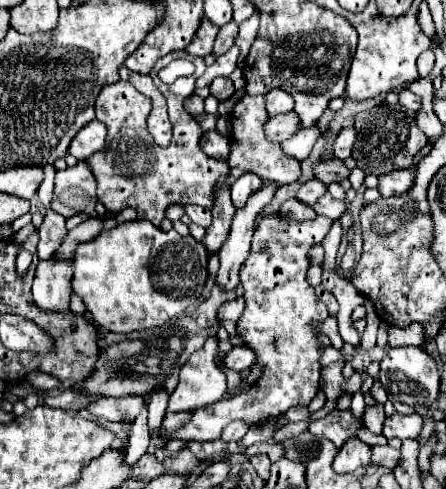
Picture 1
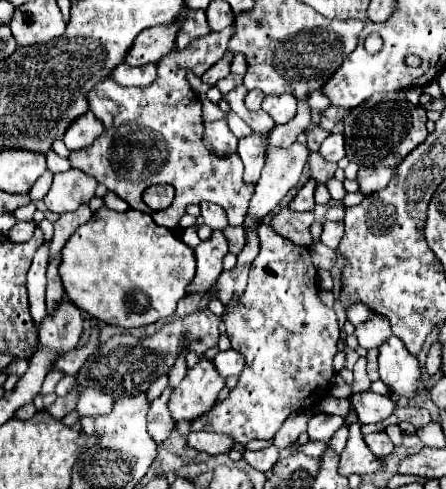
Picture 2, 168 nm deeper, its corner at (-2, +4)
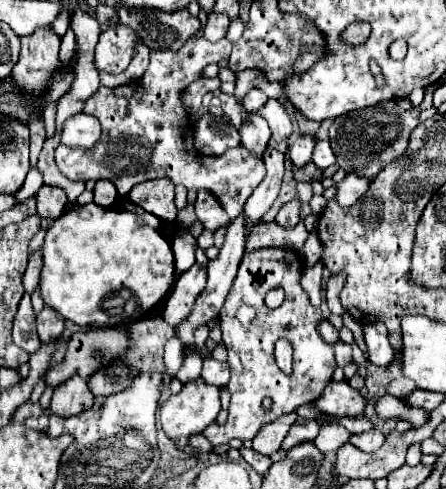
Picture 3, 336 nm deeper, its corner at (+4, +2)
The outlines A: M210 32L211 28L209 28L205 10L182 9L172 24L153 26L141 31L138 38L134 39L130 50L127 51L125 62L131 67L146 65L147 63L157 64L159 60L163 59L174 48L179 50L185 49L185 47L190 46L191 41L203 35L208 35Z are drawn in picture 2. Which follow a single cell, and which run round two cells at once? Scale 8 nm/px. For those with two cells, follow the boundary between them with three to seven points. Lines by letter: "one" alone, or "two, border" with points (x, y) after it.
A: two, border (172, 24), (176, 23), (178, 25), (174, 36), (175, 47)

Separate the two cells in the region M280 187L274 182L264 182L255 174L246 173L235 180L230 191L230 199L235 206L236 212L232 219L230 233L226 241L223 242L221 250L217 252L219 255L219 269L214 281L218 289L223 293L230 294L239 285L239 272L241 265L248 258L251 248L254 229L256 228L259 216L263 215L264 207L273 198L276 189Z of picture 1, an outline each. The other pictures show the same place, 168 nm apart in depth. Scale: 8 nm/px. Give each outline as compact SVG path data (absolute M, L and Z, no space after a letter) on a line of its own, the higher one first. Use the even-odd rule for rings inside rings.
M246 173L235 180L230 191L230 199L236 210L245 207L248 203L249 196L253 196L254 192L262 189L262 180L255 174Z
M274 182L262 183L262 189L249 196L245 207L236 210L229 236L217 252L219 269L214 281L223 293L233 293L239 285L240 268L248 258L257 220L263 215L264 207L268 206L279 187L280 185Z

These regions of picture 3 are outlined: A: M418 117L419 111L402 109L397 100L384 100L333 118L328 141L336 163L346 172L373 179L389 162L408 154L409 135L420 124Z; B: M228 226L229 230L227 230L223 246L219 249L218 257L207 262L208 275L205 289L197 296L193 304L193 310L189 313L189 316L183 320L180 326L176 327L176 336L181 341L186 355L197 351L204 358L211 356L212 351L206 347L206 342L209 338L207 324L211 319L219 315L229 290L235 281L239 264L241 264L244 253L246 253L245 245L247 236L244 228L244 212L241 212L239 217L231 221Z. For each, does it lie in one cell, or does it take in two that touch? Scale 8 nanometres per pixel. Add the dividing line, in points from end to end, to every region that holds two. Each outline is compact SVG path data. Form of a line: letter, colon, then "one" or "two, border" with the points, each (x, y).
A: one
B: two, border (206, 326), (202, 325), (193, 332), (196, 350)

